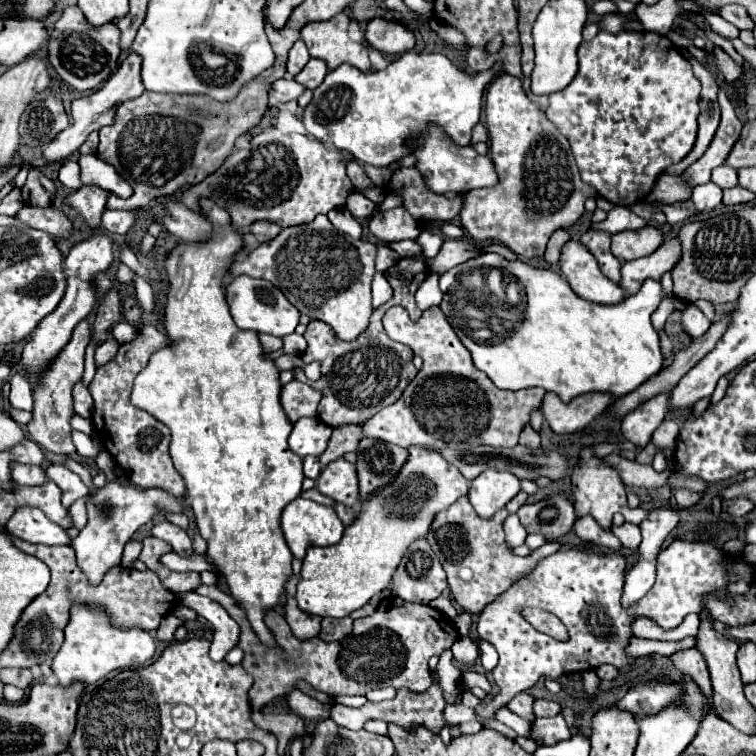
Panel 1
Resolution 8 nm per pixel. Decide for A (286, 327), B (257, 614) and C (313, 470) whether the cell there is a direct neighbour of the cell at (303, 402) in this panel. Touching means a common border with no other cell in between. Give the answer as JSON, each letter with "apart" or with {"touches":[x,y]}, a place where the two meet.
{"A":"apart","B":{"touches":[283,407]},"C":"apart"}

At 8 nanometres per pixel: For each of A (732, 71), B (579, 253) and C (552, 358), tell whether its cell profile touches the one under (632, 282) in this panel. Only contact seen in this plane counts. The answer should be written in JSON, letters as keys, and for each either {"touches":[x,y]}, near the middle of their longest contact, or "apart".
{"A":"apart","B":{"touches":[623,289]},"C":{"touches":[642,284]}}

